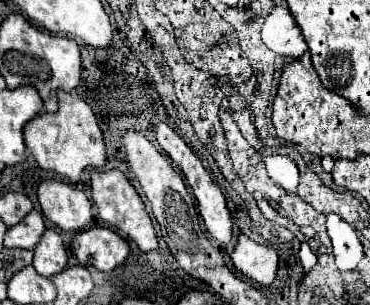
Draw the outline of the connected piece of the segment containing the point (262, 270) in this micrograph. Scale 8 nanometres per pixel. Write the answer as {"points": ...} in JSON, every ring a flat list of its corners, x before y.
{"points":[[240,234,238,244,234,252,230,254,234,268,250,278,252,282,258,282,262,286,270,286,272,280,276,278,276,268,278,268,278,254,272,248,266,248,262,244,256,244,248,236]]}

